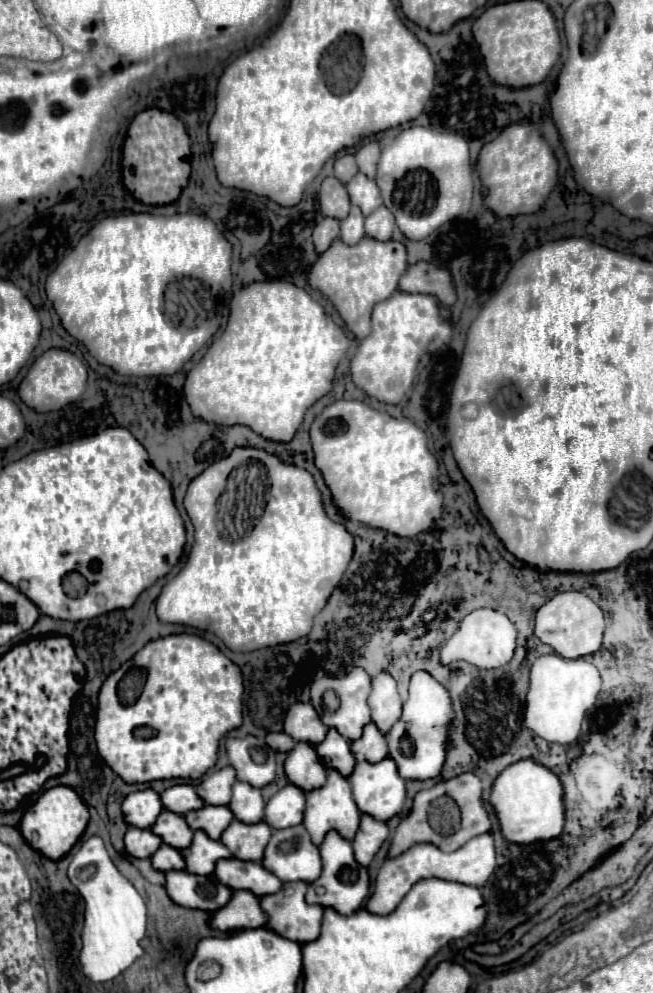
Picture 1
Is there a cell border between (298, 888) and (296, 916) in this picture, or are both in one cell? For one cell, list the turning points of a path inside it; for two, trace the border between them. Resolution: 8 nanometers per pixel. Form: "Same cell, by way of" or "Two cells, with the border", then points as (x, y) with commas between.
Same cell, by way of (293, 902)

